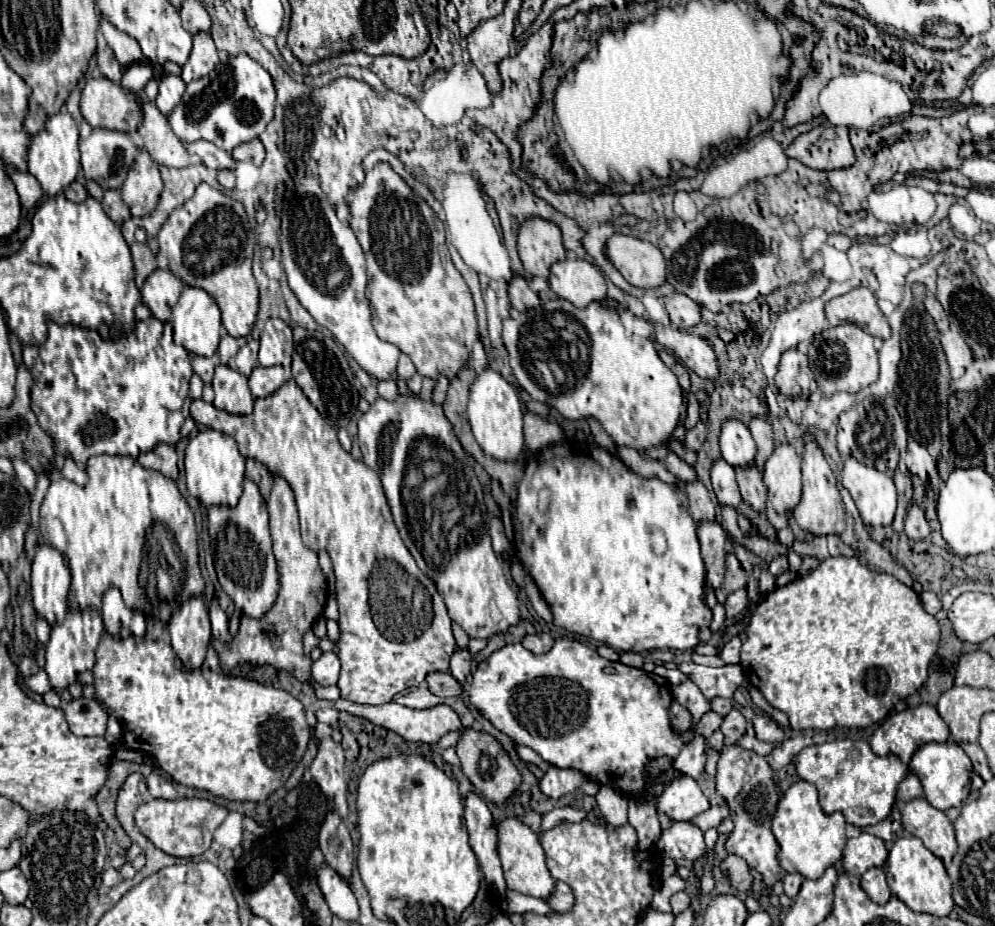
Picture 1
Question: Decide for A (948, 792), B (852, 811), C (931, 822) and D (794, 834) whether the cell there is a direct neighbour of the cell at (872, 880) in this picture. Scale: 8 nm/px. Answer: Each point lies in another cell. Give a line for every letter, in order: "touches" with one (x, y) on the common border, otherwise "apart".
A: apart
B: apart
C: apart
D: apart

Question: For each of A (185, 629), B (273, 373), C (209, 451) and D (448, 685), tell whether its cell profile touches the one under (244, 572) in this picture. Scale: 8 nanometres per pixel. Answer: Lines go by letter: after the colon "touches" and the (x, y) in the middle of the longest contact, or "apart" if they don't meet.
A: apart
B: apart
C: touches (240, 495)
D: apart

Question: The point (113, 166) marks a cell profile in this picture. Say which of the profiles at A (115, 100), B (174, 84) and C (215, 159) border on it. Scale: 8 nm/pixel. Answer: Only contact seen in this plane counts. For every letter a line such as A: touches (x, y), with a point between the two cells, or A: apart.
A: touches (113, 130)
B: apart
C: apart

